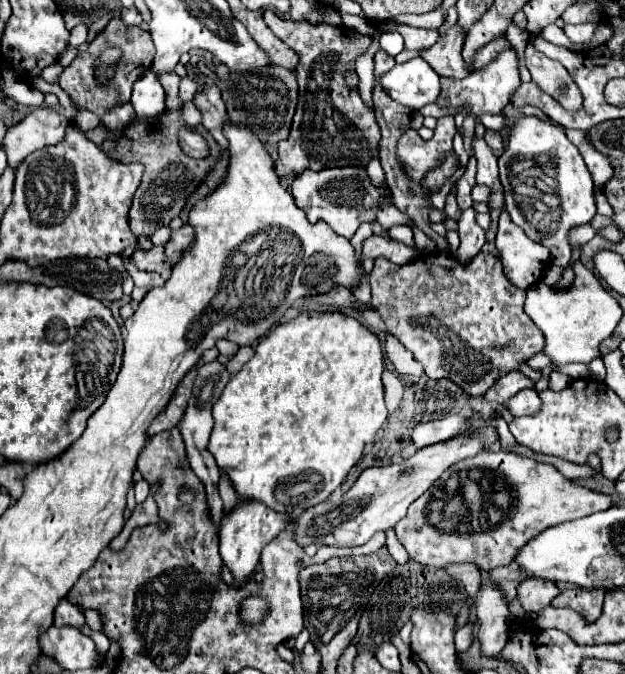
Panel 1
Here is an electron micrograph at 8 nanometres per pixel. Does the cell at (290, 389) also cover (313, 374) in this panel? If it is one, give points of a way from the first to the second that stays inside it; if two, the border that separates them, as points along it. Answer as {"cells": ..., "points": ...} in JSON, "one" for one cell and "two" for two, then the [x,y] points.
{"cells":"one","points":[[301,378]]}

